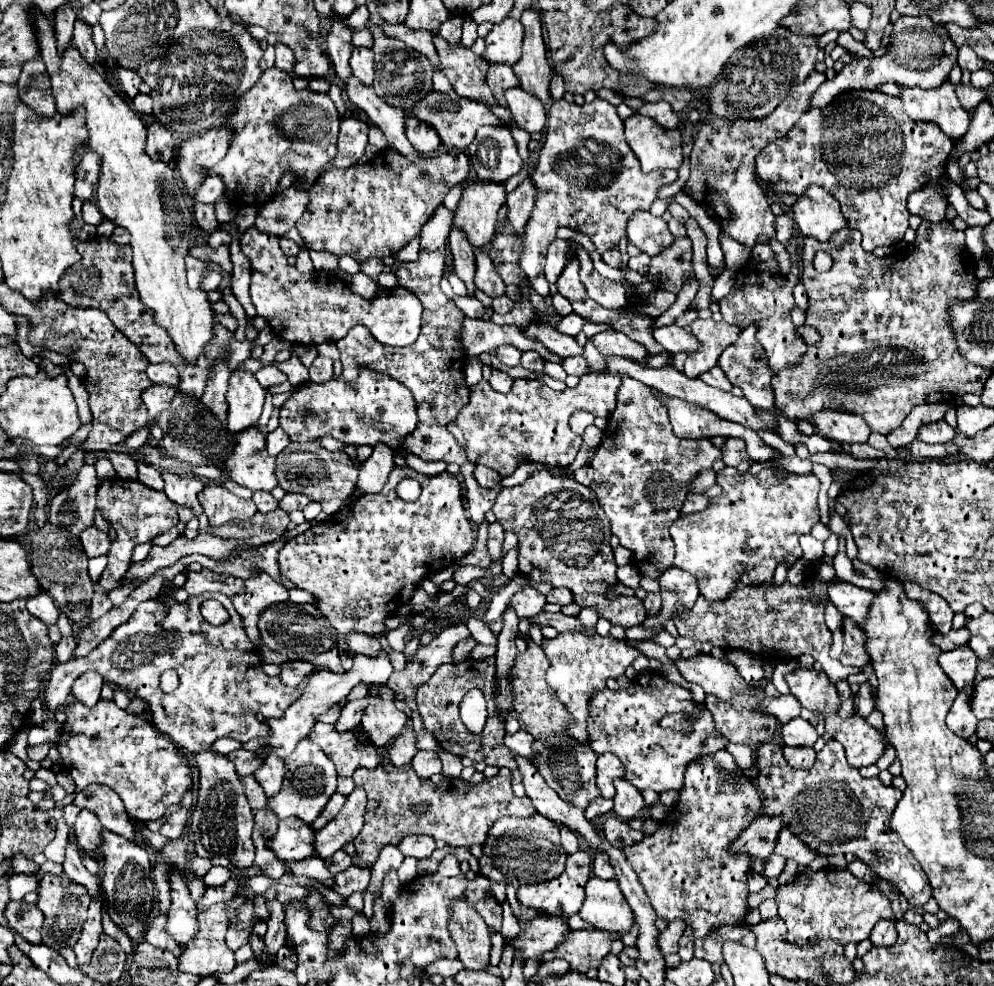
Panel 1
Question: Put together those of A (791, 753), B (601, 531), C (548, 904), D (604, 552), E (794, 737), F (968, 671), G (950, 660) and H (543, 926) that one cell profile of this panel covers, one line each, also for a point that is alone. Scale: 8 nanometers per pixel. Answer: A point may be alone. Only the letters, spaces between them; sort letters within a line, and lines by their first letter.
A
B D
C
E
F G
H

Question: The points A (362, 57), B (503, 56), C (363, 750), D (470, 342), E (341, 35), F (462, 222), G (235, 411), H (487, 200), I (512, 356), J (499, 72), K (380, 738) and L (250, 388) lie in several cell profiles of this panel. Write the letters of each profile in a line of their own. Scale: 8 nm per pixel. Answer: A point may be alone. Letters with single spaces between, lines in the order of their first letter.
A
B
C
D
E
F H
G L
I
J
K

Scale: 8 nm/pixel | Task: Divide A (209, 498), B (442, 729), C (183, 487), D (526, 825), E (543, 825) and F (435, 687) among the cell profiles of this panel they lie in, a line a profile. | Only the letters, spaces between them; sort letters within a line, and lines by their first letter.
A
B F
C
D E

